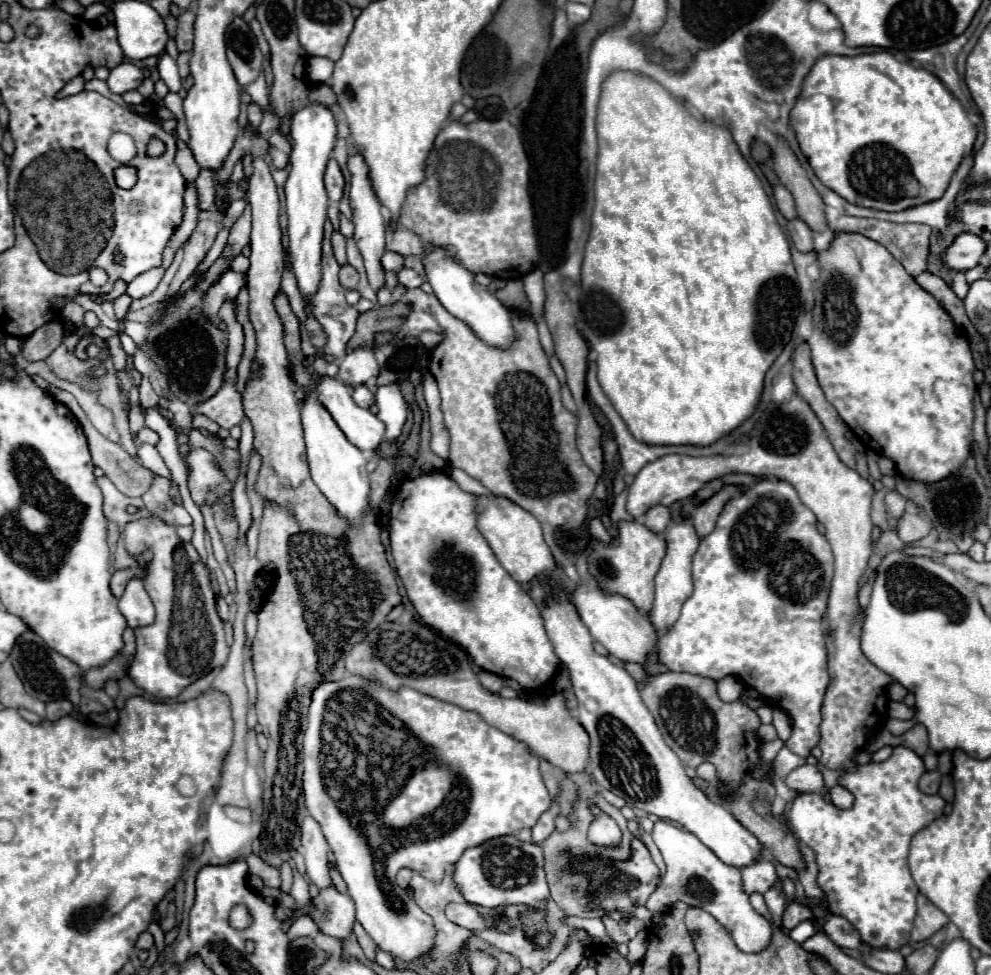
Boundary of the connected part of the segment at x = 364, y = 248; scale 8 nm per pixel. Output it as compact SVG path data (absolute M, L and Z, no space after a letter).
M350 154L348 158L348 168L352 172L352 188L350 188L350 206L354 210L354 240L356 240L356 246L364 258L364 266L366 266L366 276L368 276L368 284L372 286L374 292L382 290L384 288L384 268L380 264L380 258L382 254L386 252L384 248L384 232L386 232L386 226L384 226L384 220L382 220L382 214L380 214L380 202L372 190L372 184L368 180L368 166L364 162L364 158L360 154Z

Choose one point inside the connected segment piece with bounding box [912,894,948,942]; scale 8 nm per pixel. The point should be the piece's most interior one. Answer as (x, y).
(929, 919)

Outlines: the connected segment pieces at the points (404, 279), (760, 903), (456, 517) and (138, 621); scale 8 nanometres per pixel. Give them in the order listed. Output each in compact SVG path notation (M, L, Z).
M402 268L398 272L398 282L404 284L406 288L418 288L424 282L424 278L420 274L416 274L414 270L410 270L410 268Z
M753 893L750 895L749 899L751 901L751 905L754 908L754 910L756 910L756 912L758 912L759 914L762 914L762 916L764 916L765 918L768 918L768 920L772 924L771 918L769 915L769 911L765 904L763 895L759 893Z
M432 472L404 480L390 510L390 552L398 576L406 588L410 602L422 622L458 642L472 660L498 676L514 678L524 690L540 690L558 670L558 656L548 640L544 618L528 592L512 580L512 576L496 560L492 548L476 528L476 498L464 492L448 474Z
M136 578L128 582L126 592L118 600L118 608L124 614L124 618L128 620L130 628L148 626L154 620L154 604L152 604L148 592L144 590L142 580L136 580Z

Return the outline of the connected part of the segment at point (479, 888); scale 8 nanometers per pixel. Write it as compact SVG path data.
M514 834L498 836L476 848L468 848L456 862L454 882L460 886L470 904L480 906L502 906L510 902L542 908L550 898L544 874L544 852L540 844L520 842Z

